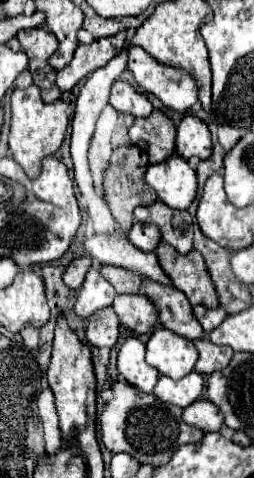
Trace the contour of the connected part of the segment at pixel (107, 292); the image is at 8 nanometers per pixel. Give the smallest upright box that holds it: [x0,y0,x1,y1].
[76,263,116,319]

